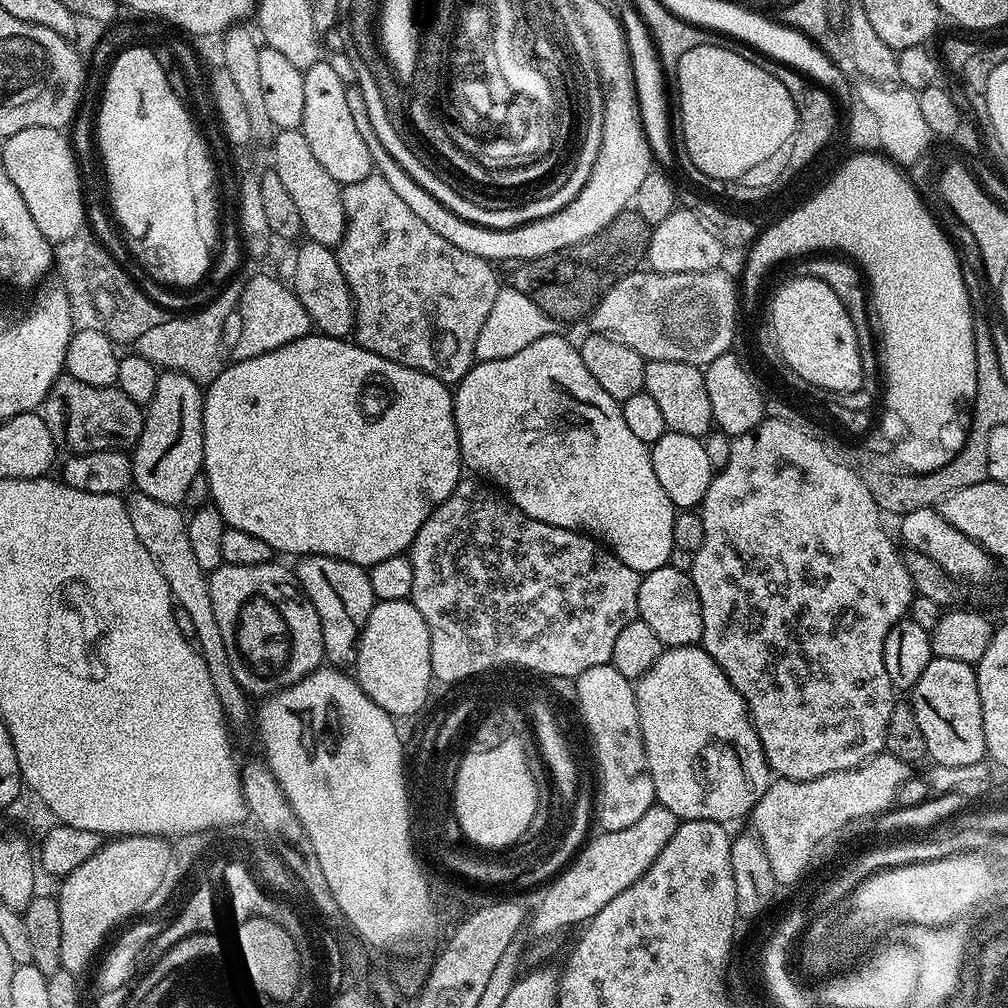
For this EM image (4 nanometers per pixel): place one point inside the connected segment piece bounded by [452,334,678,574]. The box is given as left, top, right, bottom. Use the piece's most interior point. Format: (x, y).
(537, 424)

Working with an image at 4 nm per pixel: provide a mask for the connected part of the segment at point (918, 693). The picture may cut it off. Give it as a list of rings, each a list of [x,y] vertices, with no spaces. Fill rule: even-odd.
[[[933,658],[910,689],[910,696],[933,765],[969,766],[985,759],[982,702],[973,665],[954,662],[954,658]]]

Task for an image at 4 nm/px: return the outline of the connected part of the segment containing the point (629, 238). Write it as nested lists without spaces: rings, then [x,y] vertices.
[[[627,208],[598,235],[540,259],[519,263],[510,282],[559,323],[585,319],[610,285],[639,269],[647,257],[651,237],[652,226],[635,209]]]

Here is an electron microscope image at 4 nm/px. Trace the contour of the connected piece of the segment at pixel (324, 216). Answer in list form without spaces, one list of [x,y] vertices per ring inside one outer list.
[[[281,128],[270,141],[272,147],[271,171],[278,174],[282,187],[290,194],[294,207],[298,209],[298,218],[302,218],[303,235],[322,246],[335,249],[344,236],[347,226],[344,217],[344,194],[342,185],[323,168],[322,162],[310,150],[306,134],[299,128]]]

